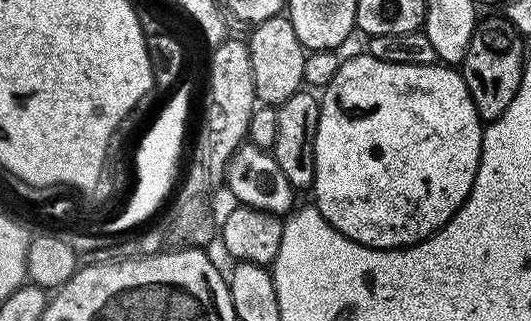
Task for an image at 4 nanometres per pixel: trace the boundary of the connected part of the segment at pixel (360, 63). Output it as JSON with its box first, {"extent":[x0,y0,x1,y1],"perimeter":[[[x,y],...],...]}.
{"extent":[311,55,485,249],"perimeter":[[[367,55],[341,60],[337,73],[322,89],[320,97],[320,118],[314,139],[314,179],[311,192],[316,193],[314,204],[322,216],[342,235],[350,240],[362,243],[371,249],[404,249],[416,245],[428,237],[433,237],[462,207],[464,200],[474,187],[474,175],[478,175],[478,163],[482,155],[482,139],[485,122],[481,121],[470,99],[470,91],[464,82],[459,68],[437,63],[426,67],[414,67],[402,63],[382,63]]]}

